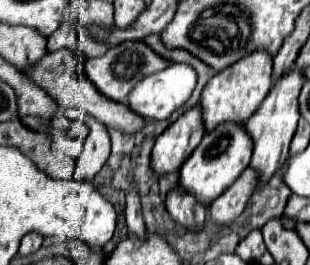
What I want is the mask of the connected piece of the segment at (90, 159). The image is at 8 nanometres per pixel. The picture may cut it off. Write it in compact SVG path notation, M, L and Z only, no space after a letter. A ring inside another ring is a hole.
M60 108L60 112L64 116L84 118L86 126L90 128L90 134L84 140L84 150L82 150L80 158L76 160L74 178L92 180L96 176L96 172L102 168L102 164L108 160L108 154L110 154L110 134L108 134L108 128L102 122L98 122L96 118L92 118L84 110L64 110L64 108Z

